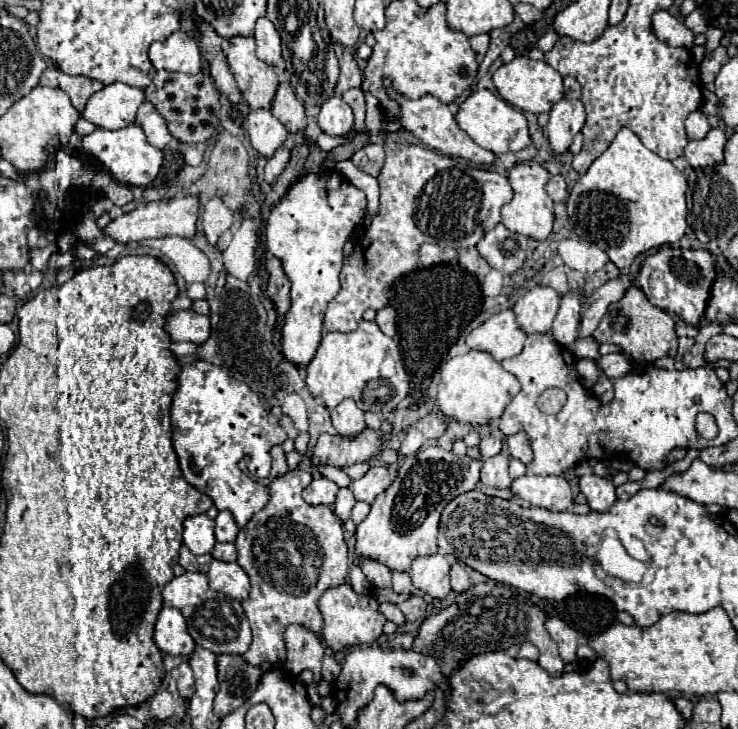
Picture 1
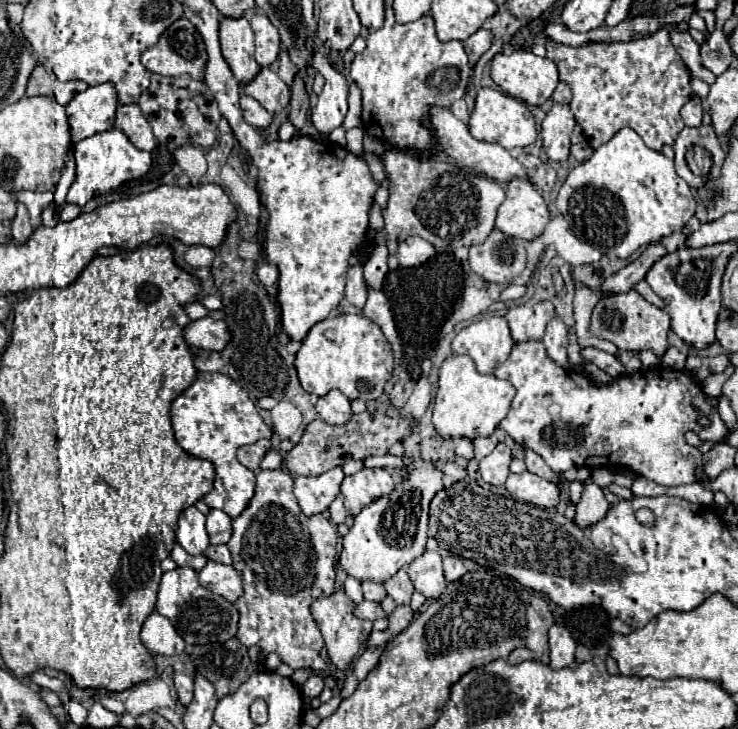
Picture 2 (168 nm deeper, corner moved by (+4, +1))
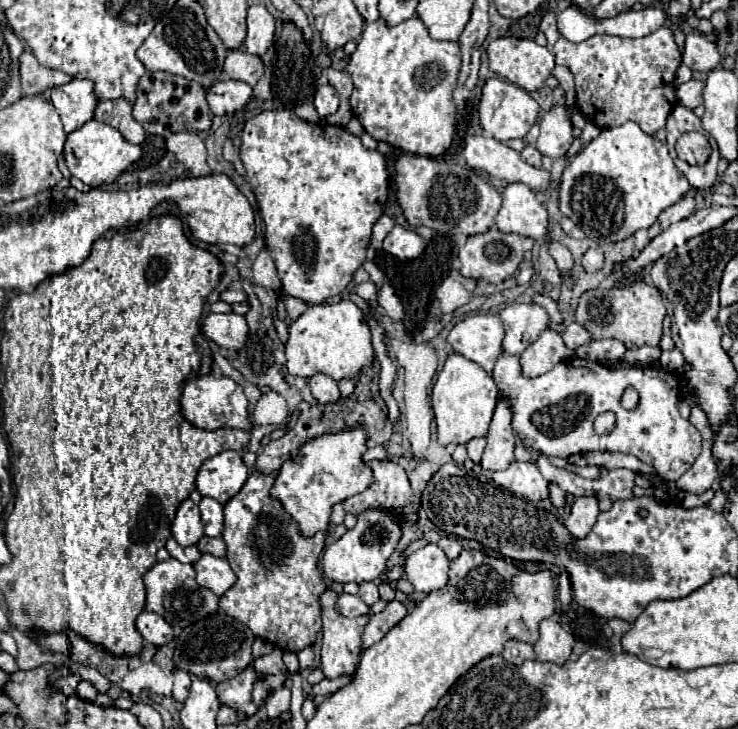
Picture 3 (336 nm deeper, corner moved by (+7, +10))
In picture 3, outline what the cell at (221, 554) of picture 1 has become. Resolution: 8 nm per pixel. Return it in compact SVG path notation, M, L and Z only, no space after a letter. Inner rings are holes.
M203 536L203 540L199 540L197 548L205 554L213 554L217 558L225 558L227 556L227 550L225 550L225 542L221 538L209 538L209 536Z

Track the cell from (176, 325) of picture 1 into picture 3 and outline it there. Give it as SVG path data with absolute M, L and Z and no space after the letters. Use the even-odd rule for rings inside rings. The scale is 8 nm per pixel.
M209 312L207 316L201 318L201 328L209 340L227 350L239 350L247 340L247 322L243 316L235 312L229 314Z

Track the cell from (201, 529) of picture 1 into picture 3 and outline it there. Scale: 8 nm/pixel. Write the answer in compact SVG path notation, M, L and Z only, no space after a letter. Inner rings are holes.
M191 498L181 502L171 526L171 534L179 546L193 546L203 538L203 522L199 506Z

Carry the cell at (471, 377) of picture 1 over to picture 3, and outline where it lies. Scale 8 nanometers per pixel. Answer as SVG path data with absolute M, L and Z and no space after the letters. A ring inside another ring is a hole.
M453 352L447 356L443 370L437 376L437 382L431 392L431 406L435 412L437 440L439 444L465 444L471 438L485 436L499 402L499 388L491 374L479 368L475 362Z

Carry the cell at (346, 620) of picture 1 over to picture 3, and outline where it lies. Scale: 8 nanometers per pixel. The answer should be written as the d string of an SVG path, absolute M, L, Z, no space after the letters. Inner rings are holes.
M325 590L319 598L321 604L321 618L323 618L323 646L321 646L321 670L325 678L337 678L341 674L353 674L355 666L359 662L359 644L365 624L369 622L369 616L357 616L347 618L337 612L337 598L339 594L333 590Z

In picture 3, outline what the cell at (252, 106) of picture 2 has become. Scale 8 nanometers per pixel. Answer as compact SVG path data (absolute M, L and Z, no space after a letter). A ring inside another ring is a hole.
M237 80L215 82L207 90L209 108L217 116L223 116L223 114L231 116L235 112L241 112L251 100L253 100L253 88Z

